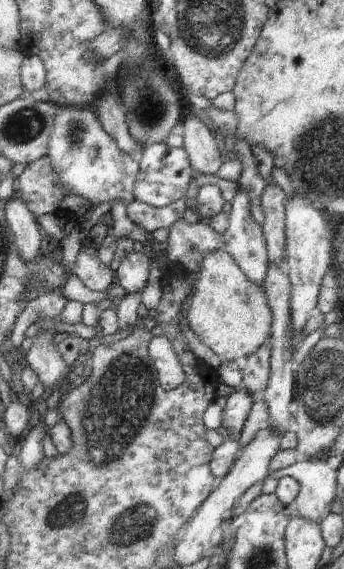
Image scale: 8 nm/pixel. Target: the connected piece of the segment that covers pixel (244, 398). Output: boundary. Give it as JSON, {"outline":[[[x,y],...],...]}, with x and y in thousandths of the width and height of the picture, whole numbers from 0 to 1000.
{"outline":[[[695,680],[683,691],[657,699],[657,705],[648,750],[672,761],[674,772],[689,773],[701,754],[712,750],[718,729],[735,715],[738,694],[712,687],[706,680]]]}

